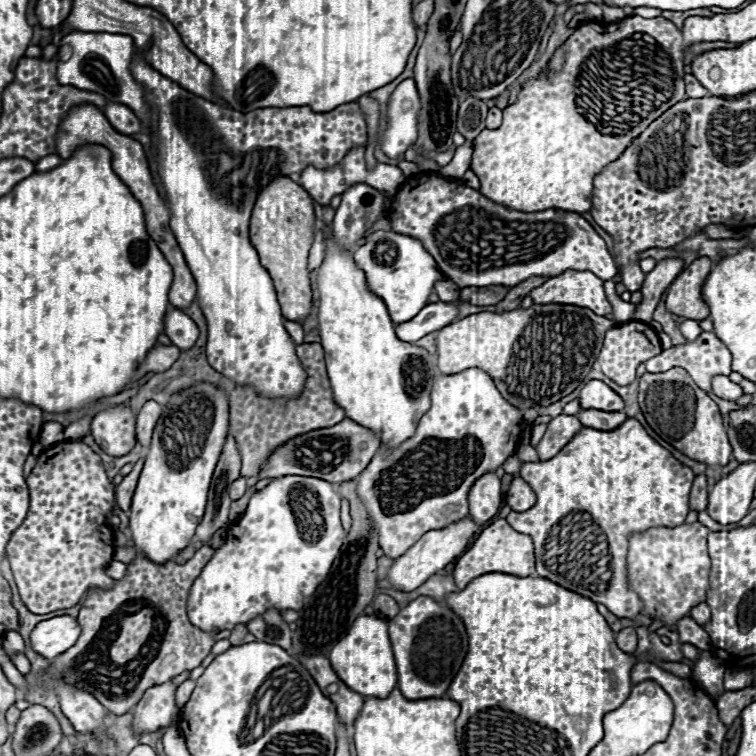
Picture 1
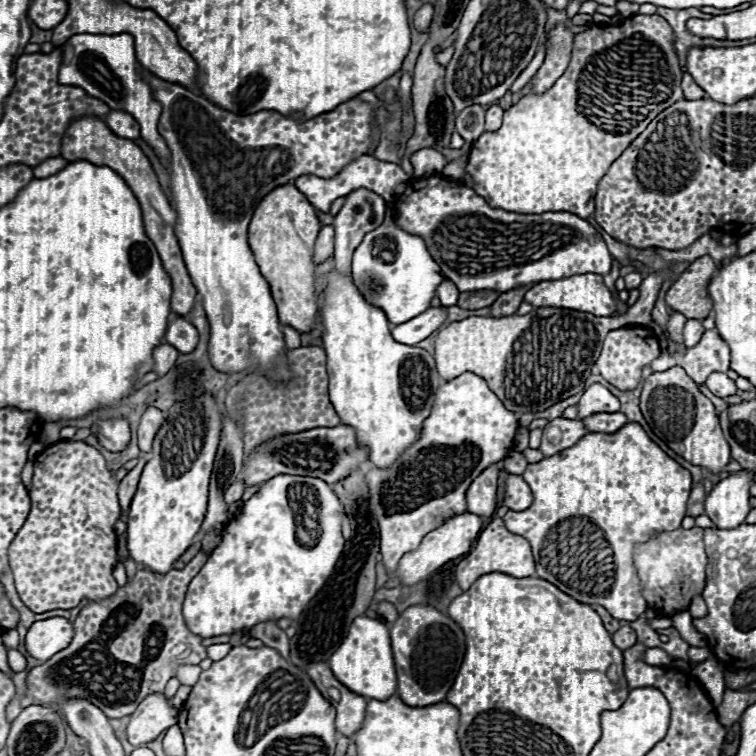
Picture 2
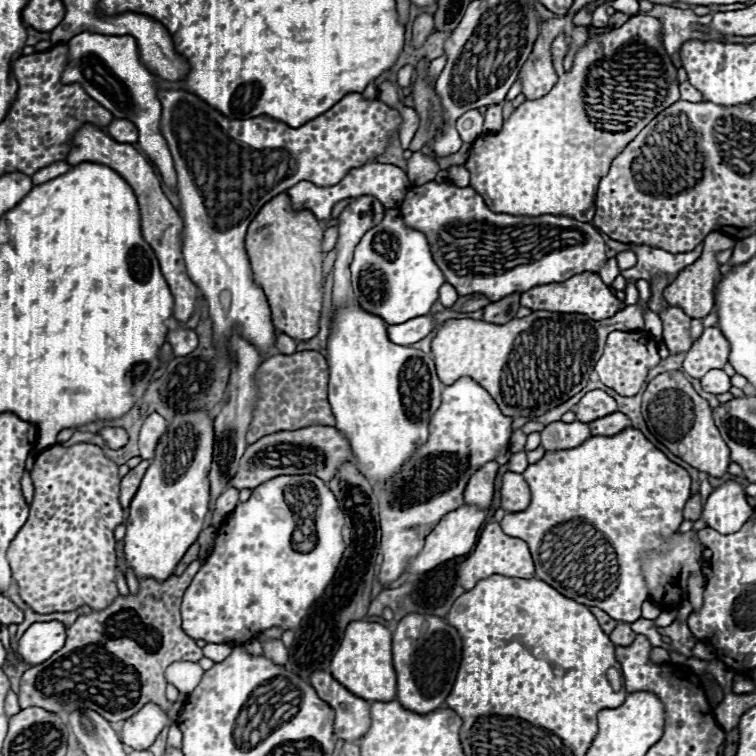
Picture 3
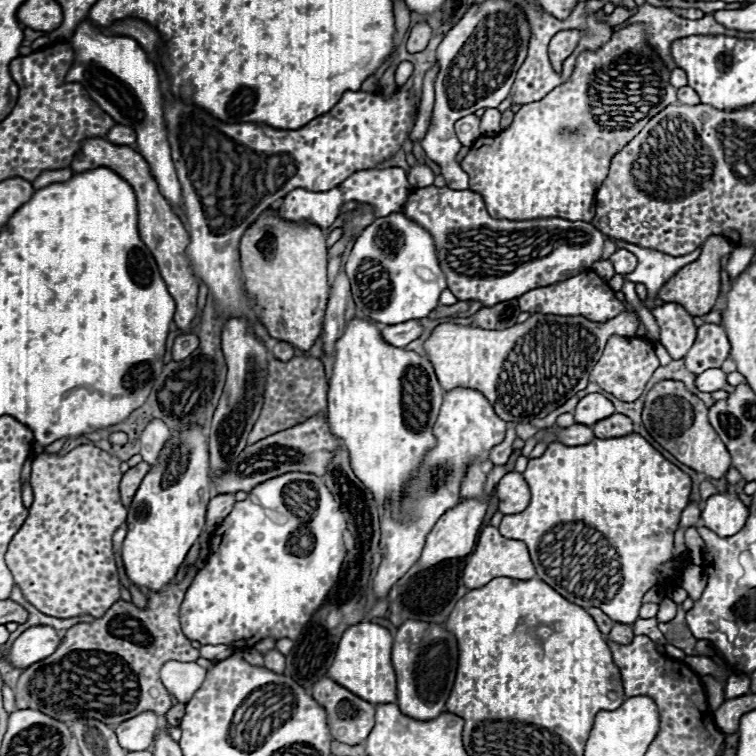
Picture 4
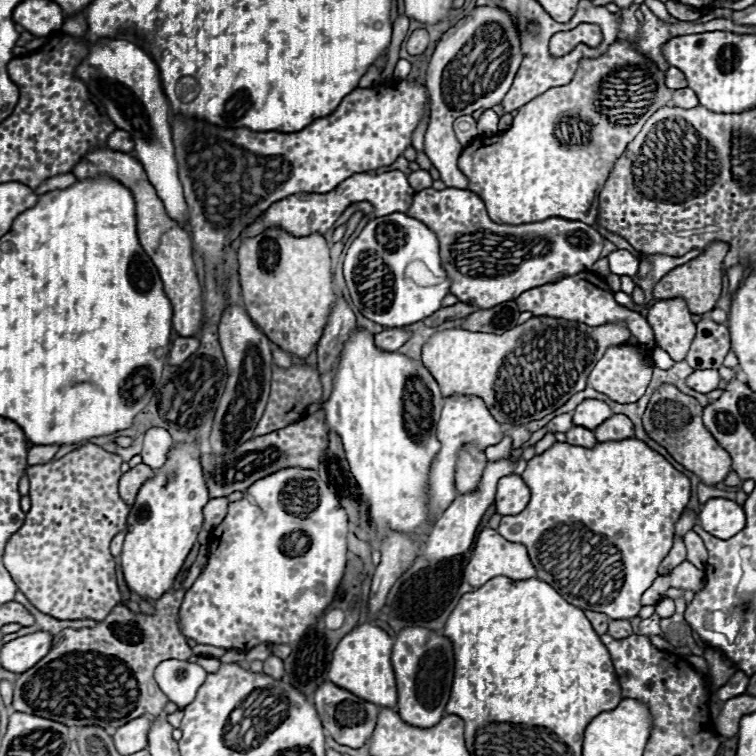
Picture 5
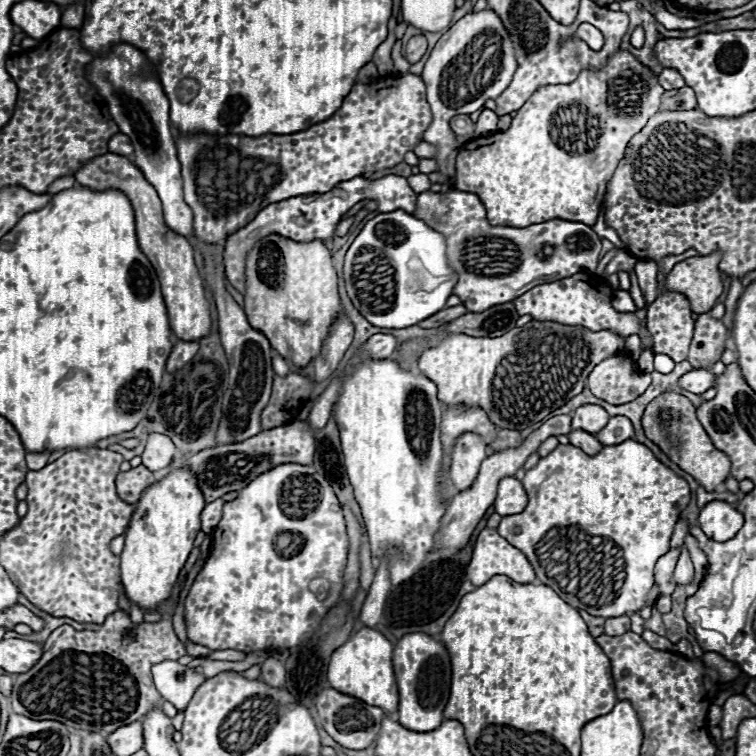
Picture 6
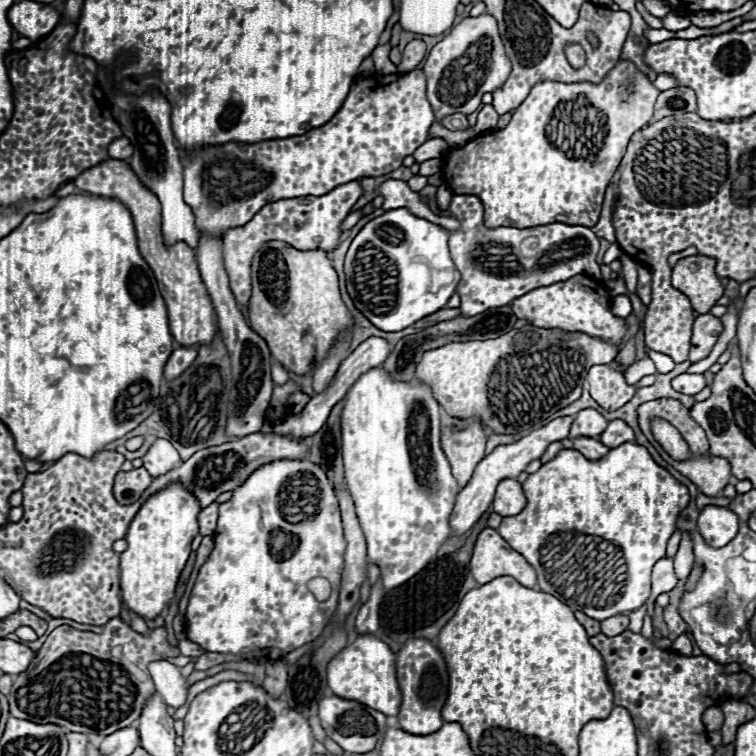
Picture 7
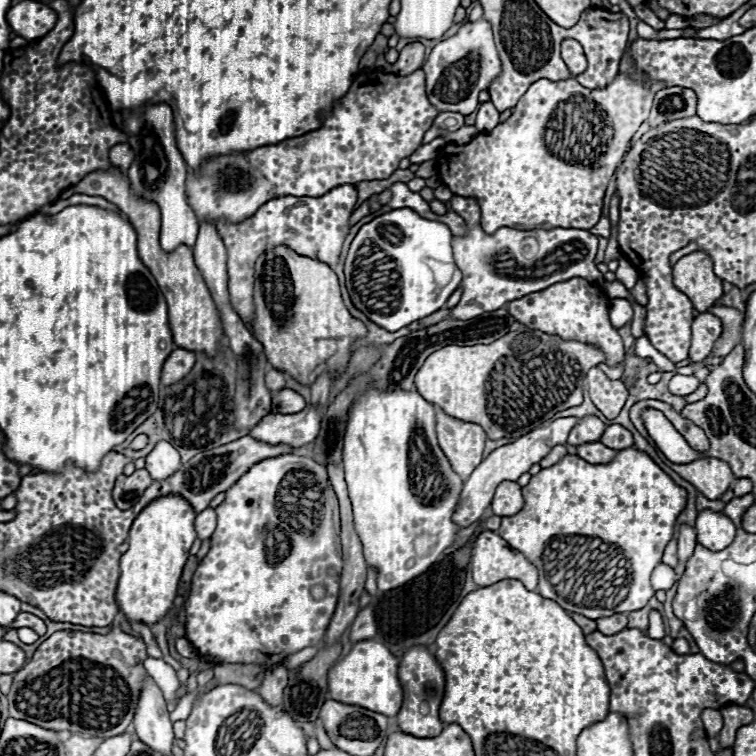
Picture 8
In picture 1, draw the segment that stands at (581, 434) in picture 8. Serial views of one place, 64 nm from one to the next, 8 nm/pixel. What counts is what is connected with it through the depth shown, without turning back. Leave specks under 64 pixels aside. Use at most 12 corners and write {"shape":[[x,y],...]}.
{"shape":[[590,380],[580,394],[584,410],[620,412],[624,400],[602,380]]}

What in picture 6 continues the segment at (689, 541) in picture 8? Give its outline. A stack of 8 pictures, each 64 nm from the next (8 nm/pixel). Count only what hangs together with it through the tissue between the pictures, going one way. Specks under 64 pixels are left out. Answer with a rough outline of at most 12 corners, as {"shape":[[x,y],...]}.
{"shape":[[682,548],[672,580],[688,586],[694,580],[694,566]]}

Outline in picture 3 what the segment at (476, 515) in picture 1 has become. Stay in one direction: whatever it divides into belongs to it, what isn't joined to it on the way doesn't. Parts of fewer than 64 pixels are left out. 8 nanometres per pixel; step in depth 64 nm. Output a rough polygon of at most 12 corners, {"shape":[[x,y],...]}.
{"shape":[[496,462],[482,466],[464,490],[464,502],[488,510],[494,498]]}

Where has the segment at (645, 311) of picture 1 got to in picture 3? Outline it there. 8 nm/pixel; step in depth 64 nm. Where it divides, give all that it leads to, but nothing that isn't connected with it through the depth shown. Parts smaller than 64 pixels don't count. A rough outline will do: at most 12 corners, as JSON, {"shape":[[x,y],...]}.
{"shape":[[536,310],[508,324],[448,320],[432,358],[474,378],[506,416],[542,416],[588,384],[608,320]]}

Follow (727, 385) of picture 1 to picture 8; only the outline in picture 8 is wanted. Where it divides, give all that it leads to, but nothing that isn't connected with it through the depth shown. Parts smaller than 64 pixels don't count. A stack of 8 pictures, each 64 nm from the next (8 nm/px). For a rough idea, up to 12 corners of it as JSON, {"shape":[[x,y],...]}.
{"shape":[[676,374],[670,392],[678,396],[692,394],[702,382],[696,376]]}

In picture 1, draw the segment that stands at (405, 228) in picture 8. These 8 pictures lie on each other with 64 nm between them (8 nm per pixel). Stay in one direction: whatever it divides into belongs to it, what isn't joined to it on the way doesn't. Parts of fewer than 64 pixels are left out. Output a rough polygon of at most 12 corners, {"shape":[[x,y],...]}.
{"shape":[[392,230],[354,252],[396,324],[426,306],[436,262]]}

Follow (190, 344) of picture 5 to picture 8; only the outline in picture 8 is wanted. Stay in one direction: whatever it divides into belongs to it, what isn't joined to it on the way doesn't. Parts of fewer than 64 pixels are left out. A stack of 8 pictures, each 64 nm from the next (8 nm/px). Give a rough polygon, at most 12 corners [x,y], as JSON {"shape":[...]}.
{"shape":[[176,348],[162,368],[162,384],[182,380],[196,362],[196,352]]}

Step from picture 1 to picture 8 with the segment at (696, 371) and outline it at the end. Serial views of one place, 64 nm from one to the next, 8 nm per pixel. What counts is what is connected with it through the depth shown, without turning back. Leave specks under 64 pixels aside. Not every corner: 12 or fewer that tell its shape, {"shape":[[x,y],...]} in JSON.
{"shape":[[710,312],[692,324],[690,360],[702,362],[722,334],[722,322]]}

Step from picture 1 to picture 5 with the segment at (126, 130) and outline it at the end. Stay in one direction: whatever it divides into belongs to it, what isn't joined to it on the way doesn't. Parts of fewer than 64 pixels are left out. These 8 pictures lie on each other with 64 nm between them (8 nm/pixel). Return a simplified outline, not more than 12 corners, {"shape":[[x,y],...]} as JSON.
{"shape":[[120,128],[108,136],[112,150],[132,152],[132,136]]}

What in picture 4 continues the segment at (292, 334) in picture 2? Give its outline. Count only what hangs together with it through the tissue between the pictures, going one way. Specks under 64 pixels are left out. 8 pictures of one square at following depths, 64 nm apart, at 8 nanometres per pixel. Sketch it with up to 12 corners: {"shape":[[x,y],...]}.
{"shape":[[276,340],[272,354],[280,360],[294,356],[292,344]]}

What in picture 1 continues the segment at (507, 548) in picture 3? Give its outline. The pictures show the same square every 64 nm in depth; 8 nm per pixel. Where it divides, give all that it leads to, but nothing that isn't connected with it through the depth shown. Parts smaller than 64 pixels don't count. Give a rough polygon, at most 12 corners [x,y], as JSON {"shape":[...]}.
{"shape":[[496,520],[454,566],[462,590],[488,572],[534,574],[534,544]]}

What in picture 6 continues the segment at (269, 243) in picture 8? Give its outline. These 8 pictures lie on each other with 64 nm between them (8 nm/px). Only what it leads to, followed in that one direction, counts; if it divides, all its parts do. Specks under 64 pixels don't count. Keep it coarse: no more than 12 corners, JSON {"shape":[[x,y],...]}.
{"shape":[[356,176],[326,194],[266,206],[228,236],[226,276],[244,292],[244,258],[268,234],[332,240],[360,200],[414,212],[404,176]]}

